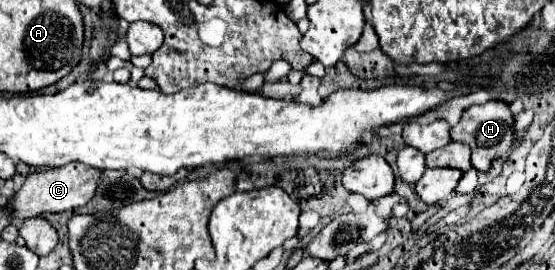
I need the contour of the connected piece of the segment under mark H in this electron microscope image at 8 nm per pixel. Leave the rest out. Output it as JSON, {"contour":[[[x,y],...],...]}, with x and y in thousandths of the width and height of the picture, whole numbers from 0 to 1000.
{"contour":[[[879,374],[872,389],[843,396],[832,419],[825,463],[814,470],[811,507],[814,507],[814,522],[829,522],[829,530],[847,537],[847,552],[850,552],[850,611],[861,633],[879,633],[883,604],[894,589],[894,574],[905,567],[905,559],[915,559],[930,522],[926,426],[919,411],[919,389],[912,374]]]}

